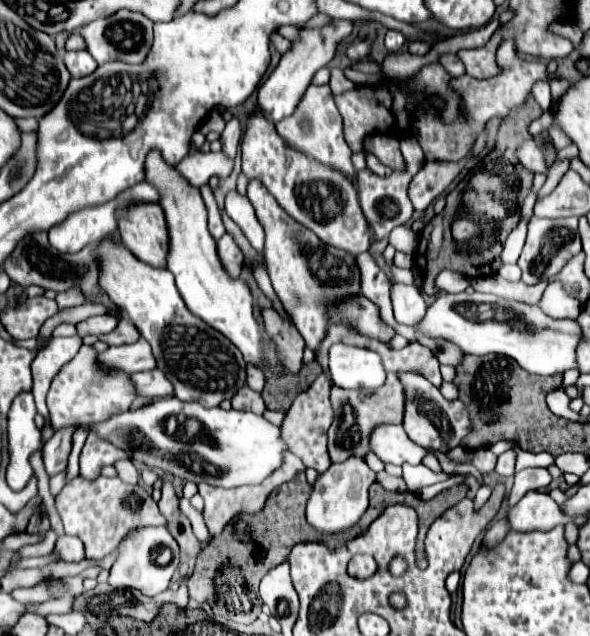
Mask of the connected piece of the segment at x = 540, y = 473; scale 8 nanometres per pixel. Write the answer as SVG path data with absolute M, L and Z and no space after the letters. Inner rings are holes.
M524 468L524 470L516 472L514 488L512 488L510 496L508 496L510 506L514 506L526 492L546 488L550 482L552 482L552 478L550 478L546 468Z

